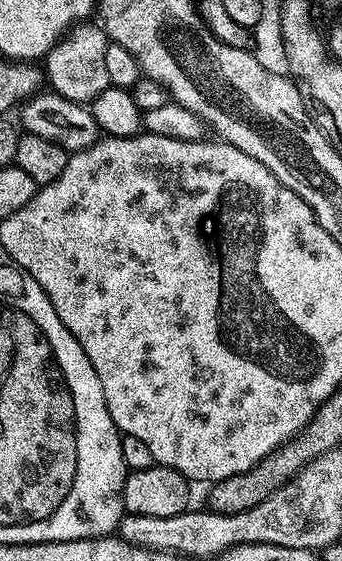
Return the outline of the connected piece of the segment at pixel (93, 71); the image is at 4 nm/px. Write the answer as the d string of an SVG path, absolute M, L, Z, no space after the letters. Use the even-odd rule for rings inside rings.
M84 20L72 26L45 55L45 78L50 89L70 102L90 104L111 85L105 69L105 48L109 39L98 25L90 26L91 24Z

